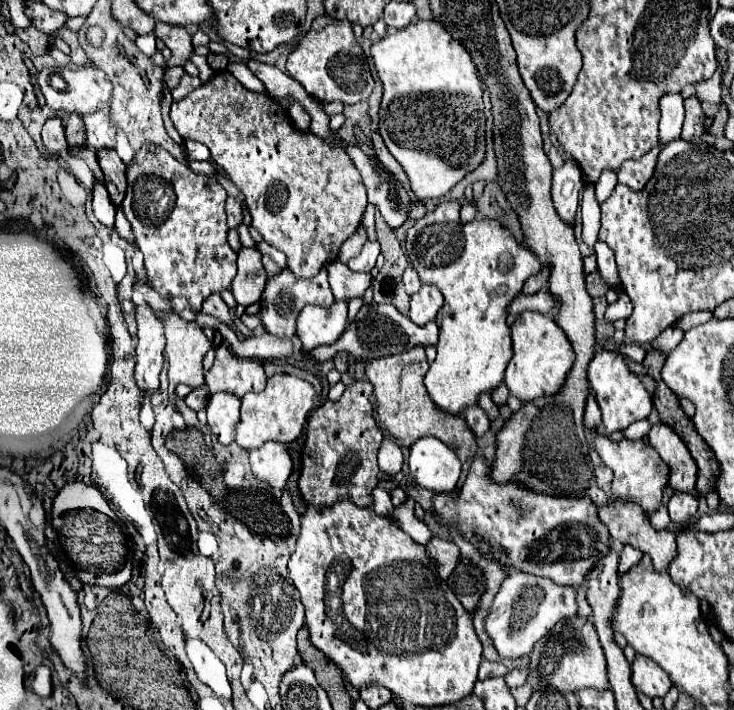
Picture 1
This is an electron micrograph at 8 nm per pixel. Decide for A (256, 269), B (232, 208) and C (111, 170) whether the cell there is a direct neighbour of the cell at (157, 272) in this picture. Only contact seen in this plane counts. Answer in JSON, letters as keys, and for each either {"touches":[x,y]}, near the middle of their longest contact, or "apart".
{"A":{"touches":[236,270]},"B":{"touches":[225,214]},"C":{"touches":[125,185]}}

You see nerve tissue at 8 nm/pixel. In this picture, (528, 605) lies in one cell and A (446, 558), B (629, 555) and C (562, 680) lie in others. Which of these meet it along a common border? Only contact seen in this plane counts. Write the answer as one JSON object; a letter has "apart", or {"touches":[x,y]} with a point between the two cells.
{"A":"apart","B":"apart","C":{"touches":[548,632]}}

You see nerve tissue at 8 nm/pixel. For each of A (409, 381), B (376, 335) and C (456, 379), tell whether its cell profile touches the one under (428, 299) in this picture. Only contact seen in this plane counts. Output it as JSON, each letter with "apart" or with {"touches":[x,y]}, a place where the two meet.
{"A":"apart","B":{"touches":[416,323]},"C":{"touches":[440,293]}}

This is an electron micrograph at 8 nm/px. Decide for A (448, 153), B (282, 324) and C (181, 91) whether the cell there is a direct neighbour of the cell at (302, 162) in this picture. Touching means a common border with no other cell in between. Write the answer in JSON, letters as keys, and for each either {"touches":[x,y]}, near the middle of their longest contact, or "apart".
{"A":"apart","B":{"touches":[303,278]},"C":{"touches":[189,93]}}

